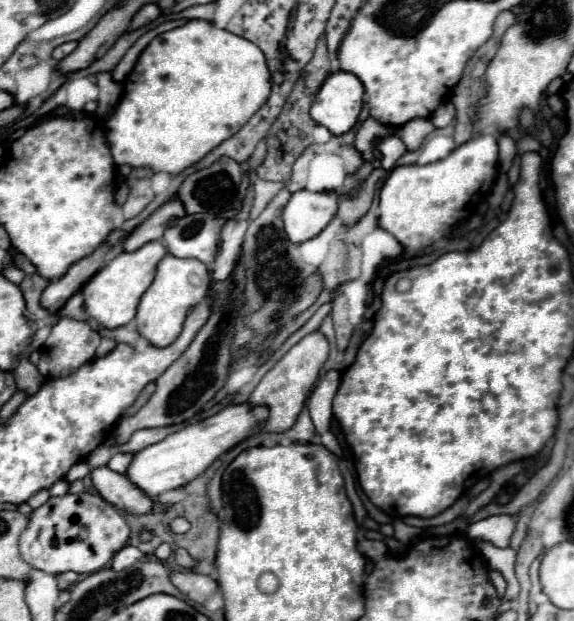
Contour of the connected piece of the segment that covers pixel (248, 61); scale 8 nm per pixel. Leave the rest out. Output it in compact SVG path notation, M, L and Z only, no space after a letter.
M189 20L187 24L183 24L179 28L163 32L163 34L155 36L149 42L149 46L141 52L135 68L131 70L131 74L123 82L123 96L119 100L119 106L115 108L113 116L107 120L107 142L111 142L111 154L115 158L115 164L117 166L127 164L131 168L147 168L147 170L151 170L155 174L157 172L167 172L171 176L177 176L185 168L189 168L195 162L199 162L201 158L205 158L213 148L217 148L221 142L231 138L235 132L239 132L251 120L251 116L267 102L269 90L271 90L271 76L269 76L269 70L267 70L267 64L265 64L265 56L253 42L249 42L249 40L245 40L241 36L235 36L235 34L231 34L227 30L215 28L211 22L203 22L203 20Z

